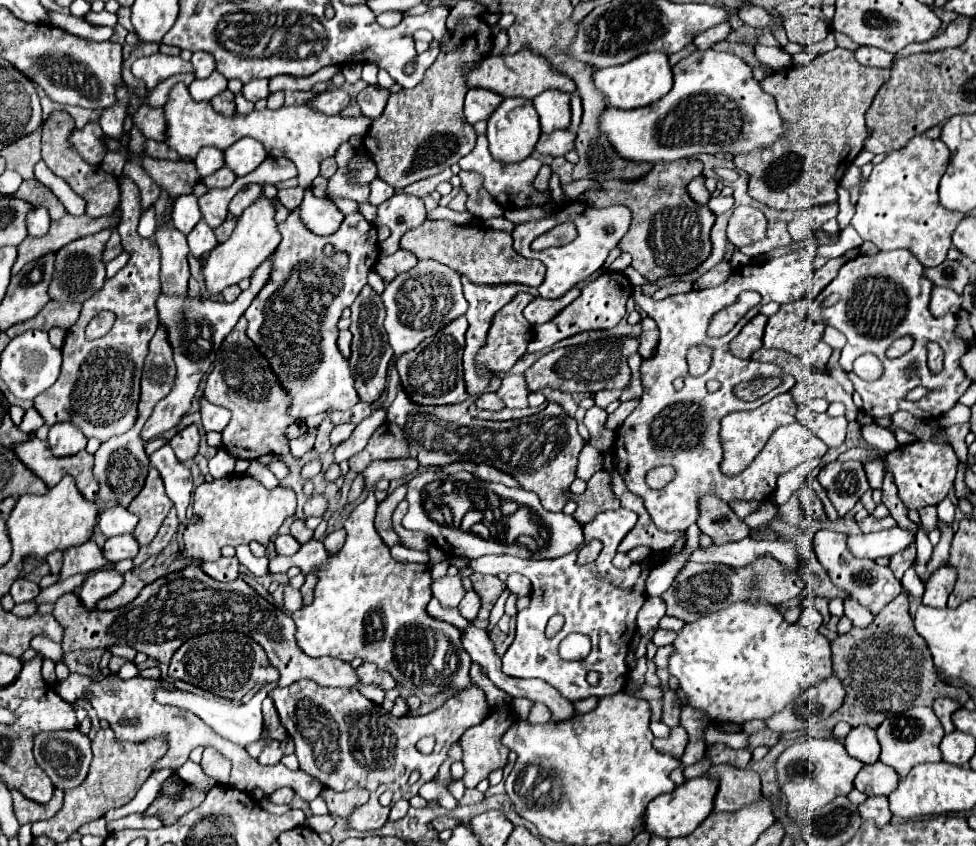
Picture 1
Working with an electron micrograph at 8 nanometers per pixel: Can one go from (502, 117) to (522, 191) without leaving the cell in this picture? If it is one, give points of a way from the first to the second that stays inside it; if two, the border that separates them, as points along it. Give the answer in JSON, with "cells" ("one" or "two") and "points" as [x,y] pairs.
{"cells":"two","points":[[486,135],[491,154],[505,164],[520,162],[535,154]]}

